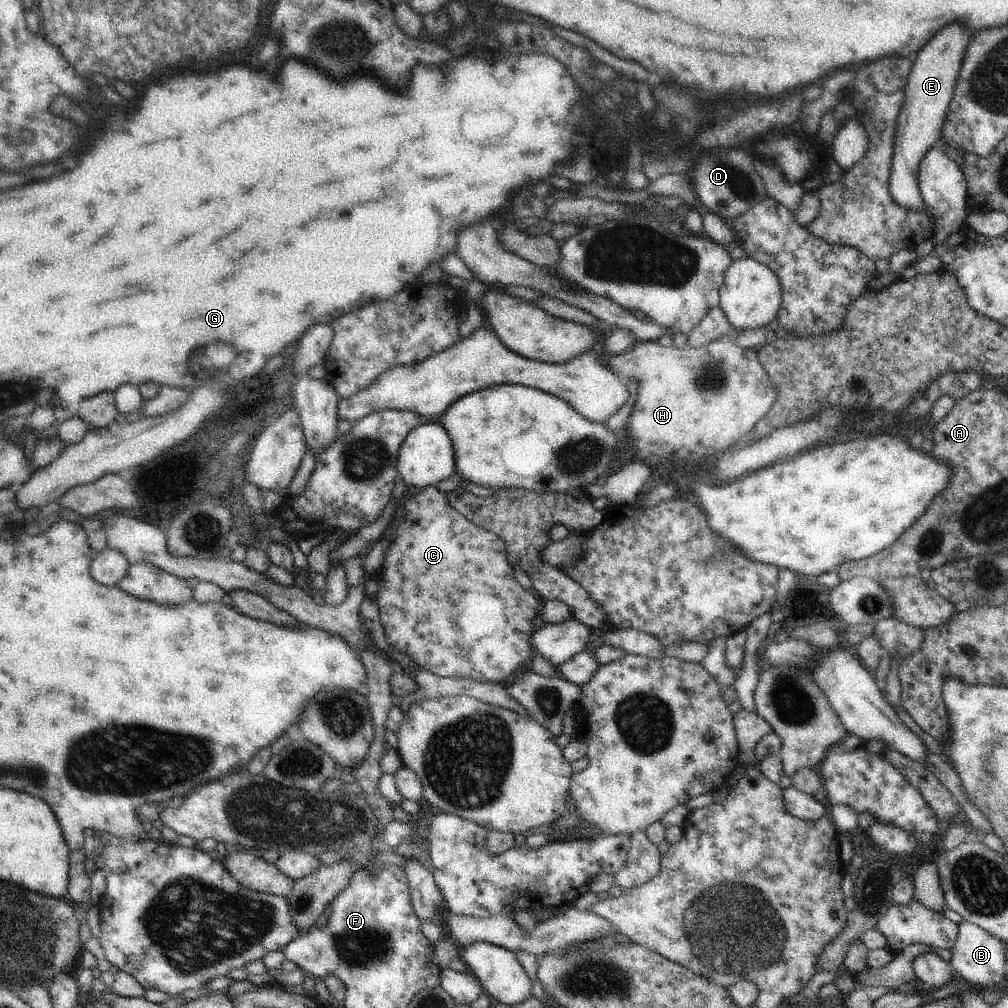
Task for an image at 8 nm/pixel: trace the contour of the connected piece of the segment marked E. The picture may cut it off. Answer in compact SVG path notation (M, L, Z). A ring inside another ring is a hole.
M956 22L946 26L942 32L938 32L916 56L916 64L912 68L912 74L906 86L906 100L898 117L894 150L890 158L890 194L892 200L906 210L916 210L916 212L926 210L917 185L919 164L926 152L940 143L958 68L962 64L962 56L968 42L970 42L970 34L962 30L962 26Z

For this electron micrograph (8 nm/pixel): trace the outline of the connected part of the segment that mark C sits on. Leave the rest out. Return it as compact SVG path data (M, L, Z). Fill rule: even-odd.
M435 485L421 488L418 496L412 496L404 505L405 515L398 521L398 524L392 528L390 535L390 545L379 568L379 576L381 578L381 588L374 594L379 608L380 622L384 626L384 636L388 638L390 646L393 650L404 653L412 660L416 666L430 670L432 674L439 677L452 677L463 679L474 679L474 682L493 682L506 684L510 679L510 674L514 673L522 664L526 664L528 660L534 656L531 638L533 620L538 618L537 607L538 600L535 598L532 590L524 589L514 578L514 570L508 560L508 552L506 552L506 542L494 532L485 528L480 528L477 524L466 520L455 508L448 504L445 500L446 492L442 492Z

